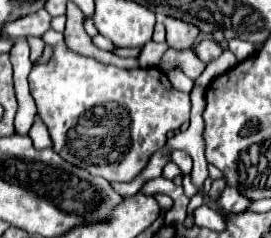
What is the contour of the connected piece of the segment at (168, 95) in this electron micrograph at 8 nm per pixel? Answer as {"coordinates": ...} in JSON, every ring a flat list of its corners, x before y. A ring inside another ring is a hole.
{"coordinates":[[49,30,43,40,53,48,53,54,45,64,31,70,29,86,37,112,51,134,53,150,69,164,91,172,91,176,101,176,111,182,131,182,147,166,151,154,165,146,167,132,179,130,183,122,189,120,189,94,175,90,167,80,167,74,159,68,121,70,117,66,101,64,93,58,71,52,65,46,63,34,55,30]]}

